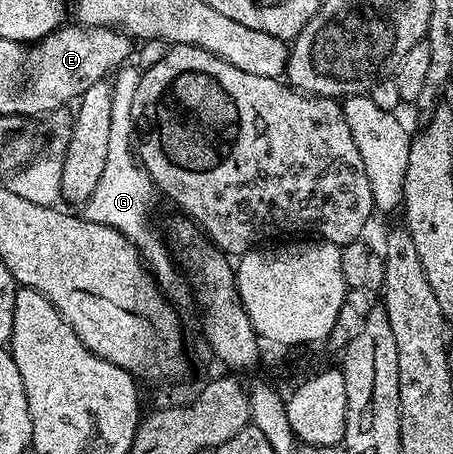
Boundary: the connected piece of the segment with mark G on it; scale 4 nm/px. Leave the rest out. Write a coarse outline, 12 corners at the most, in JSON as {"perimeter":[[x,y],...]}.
{"perimeter":[[136,130],[109,131],[93,220],[121,231],[164,290],[179,281],[151,226],[153,186]]}

